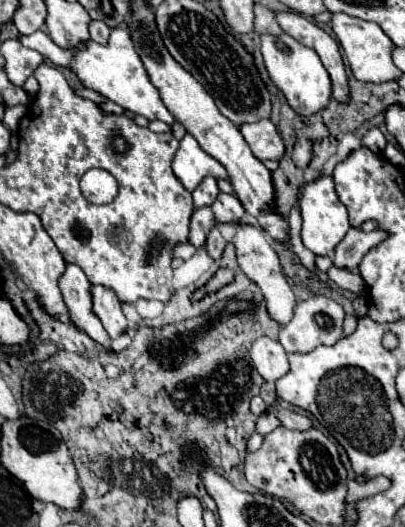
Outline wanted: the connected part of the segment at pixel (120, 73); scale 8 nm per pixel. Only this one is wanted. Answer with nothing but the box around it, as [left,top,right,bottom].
[21,27,175,125]

